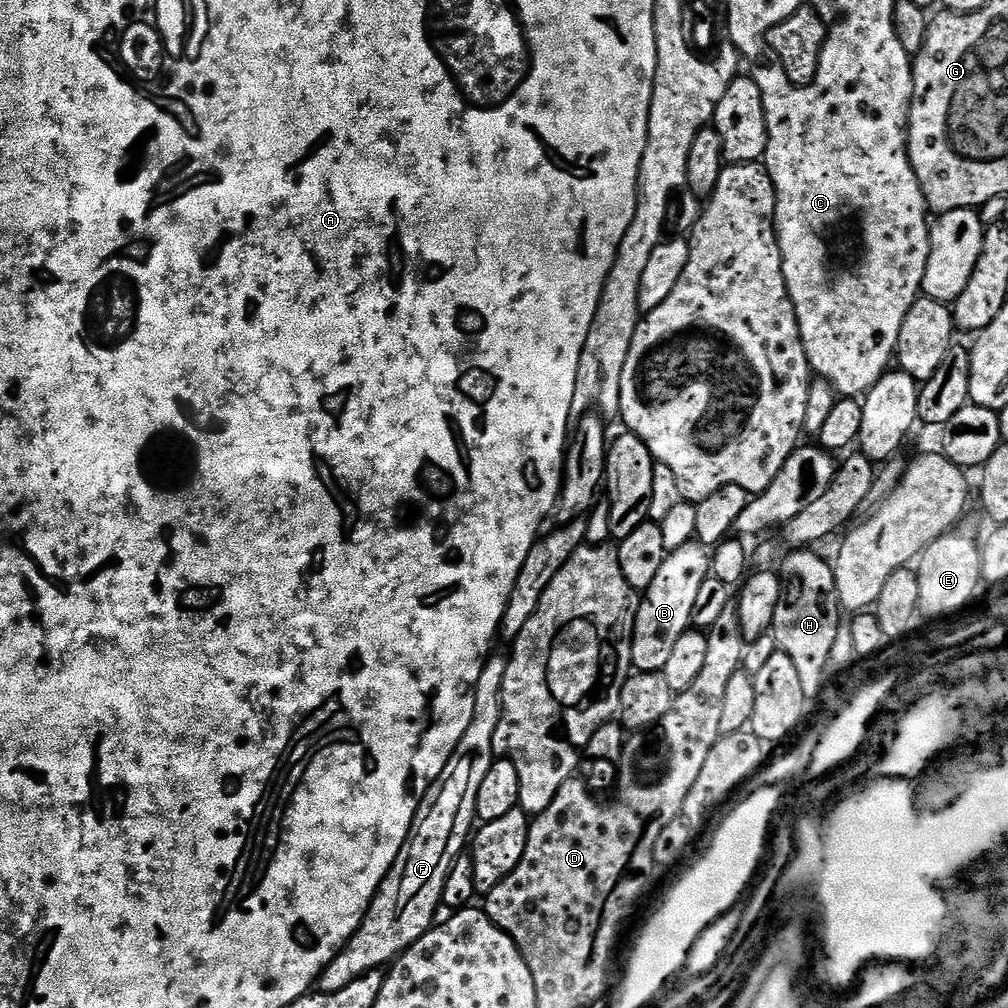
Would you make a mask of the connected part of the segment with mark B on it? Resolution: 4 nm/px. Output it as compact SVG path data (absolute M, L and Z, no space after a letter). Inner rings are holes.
M693 542L669 552L658 569L658 578L654 578L654 582L650 582L650 586L638 600L634 634L632 635L632 666L636 672L663 672L678 638L682 638L682 634L693 627L694 601L698 598L698 590L702 590L702 582L706 582L709 578L710 552L705 545Z

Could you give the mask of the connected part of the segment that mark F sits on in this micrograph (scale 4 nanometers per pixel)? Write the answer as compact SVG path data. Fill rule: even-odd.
M489 655L478 678L474 718L470 718L470 726L466 734L462 734L462 742L458 742L450 762L424 796L412 823L408 841L402 846L394 866L388 871L388 877L372 899L372 905L368 907L368 913L360 923L360 929L350 937L321 974L319 991L337 992L350 986L350 982L354 982L359 976L391 965L397 956L402 955L433 927L437 919L436 911L441 911L442 908L442 890L446 886L452 864L465 851L473 835L474 825L477 823L478 786L482 786L482 778L486 778L486 770L490 770L494 759L492 743L494 730L498 730L502 714L502 682L508 665L503 655L496 655Z

